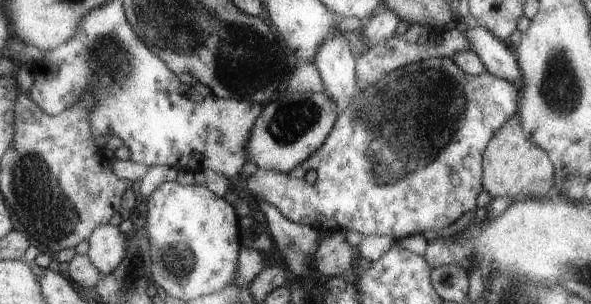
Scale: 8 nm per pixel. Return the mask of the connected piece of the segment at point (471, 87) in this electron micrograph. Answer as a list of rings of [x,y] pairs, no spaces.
[[[431,58],[397,68],[395,71],[385,74],[379,78],[375,84],[369,88],[359,91],[359,94],[338,112],[335,123],[325,138],[320,148],[317,148],[309,158],[305,158],[299,166],[293,168],[291,172],[279,174],[279,172],[265,172],[258,168],[243,182],[243,189],[248,193],[249,199],[261,200],[269,206],[273,206],[286,220],[290,222],[307,225],[315,230],[324,232],[355,230],[361,235],[376,234],[391,236],[396,242],[411,234],[420,234],[427,230],[443,230],[450,226],[465,212],[474,215],[476,206],[475,200],[482,192],[482,151],[487,145],[493,132],[511,116],[518,111],[519,90],[513,84],[505,82],[503,79],[495,78],[487,71],[477,75],[464,74],[450,59]]]

